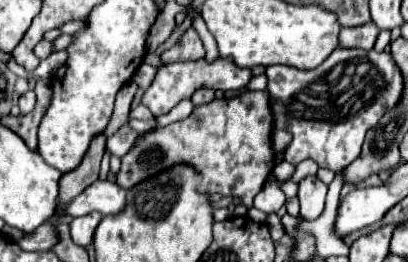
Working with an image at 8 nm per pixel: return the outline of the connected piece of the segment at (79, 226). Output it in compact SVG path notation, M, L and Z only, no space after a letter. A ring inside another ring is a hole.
M92 212L92 214L86 214L86 216L74 218L70 222L70 236L72 236L72 240L78 246L88 246L92 242L92 238L94 238L94 230L96 230L100 220L102 220L100 212Z

